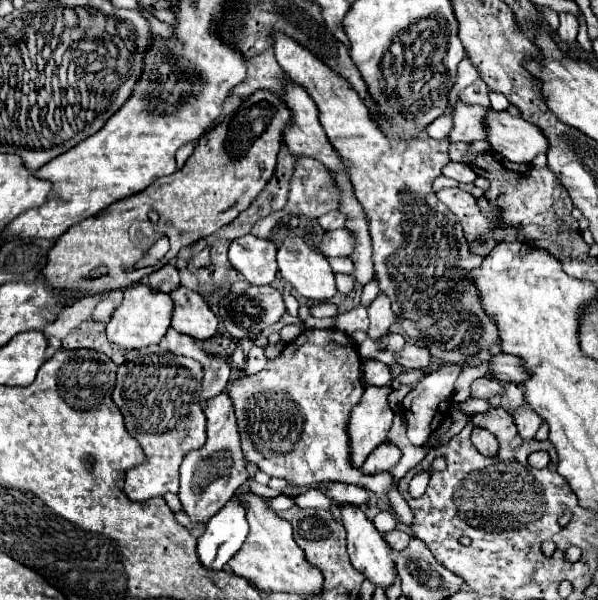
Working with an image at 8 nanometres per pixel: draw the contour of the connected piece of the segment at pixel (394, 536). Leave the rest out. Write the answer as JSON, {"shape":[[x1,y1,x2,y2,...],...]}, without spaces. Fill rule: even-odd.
{"shape":[[394,529,392,533,384,533,384,539,388,541,388,545,390,545,392,549,402,551,402,549,406,549,406,547,408,547,408,543,410,543,412,535,408,535,408,533,404,533,404,531]]}

